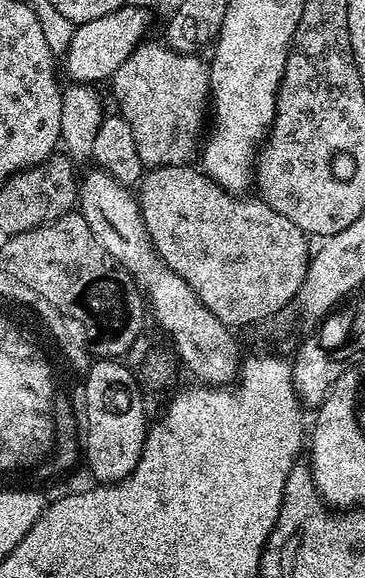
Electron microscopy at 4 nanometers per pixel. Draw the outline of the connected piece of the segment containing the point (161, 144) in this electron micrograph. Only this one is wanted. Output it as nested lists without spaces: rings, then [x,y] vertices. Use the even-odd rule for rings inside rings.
[[[162,42],[159,43],[140,43],[135,52],[121,65],[121,69],[117,69],[109,80],[111,91],[119,102],[118,114],[122,115],[125,121],[129,121],[129,127],[133,129],[133,139],[137,141],[137,153],[141,153],[141,161],[147,169],[182,167],[190,164],[194,155],[196,158],[201,147],[201,136],[204,134],[203,118],[206,115],[208,118],[209,96],[212,94],[208,64],[204,60],[202,63],[198,54],[172,51]]]

